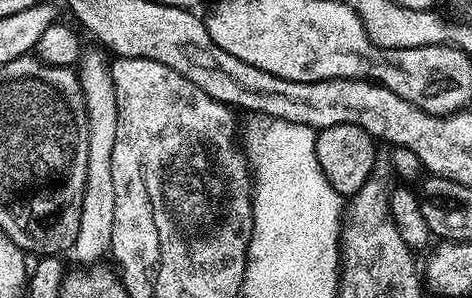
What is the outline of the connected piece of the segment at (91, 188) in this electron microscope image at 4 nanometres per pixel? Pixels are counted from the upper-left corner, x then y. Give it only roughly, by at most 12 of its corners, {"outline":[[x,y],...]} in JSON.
{"outline":[[86,53],[87,184],[71,257],[89,268],[113,249],[119,128],[108,57]]}

